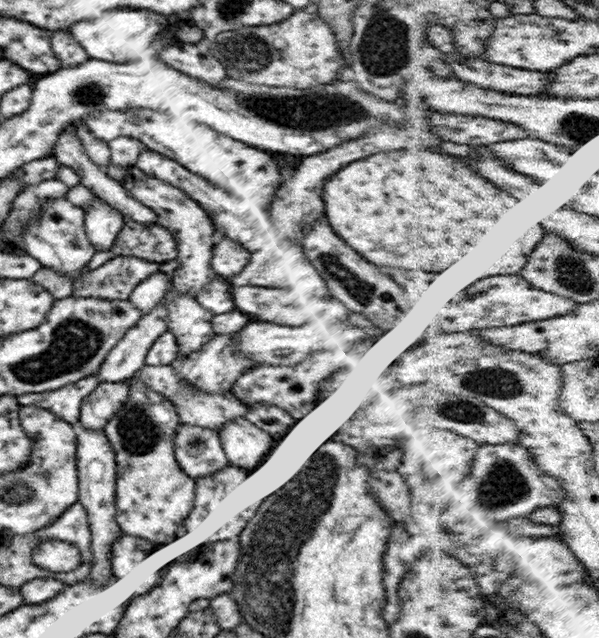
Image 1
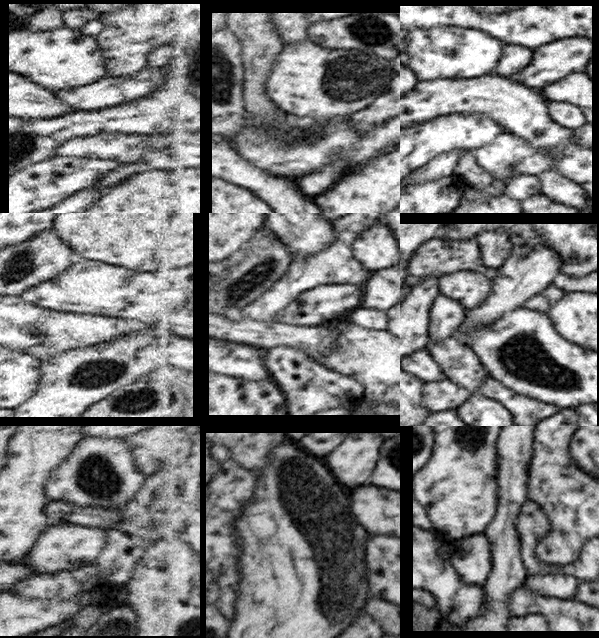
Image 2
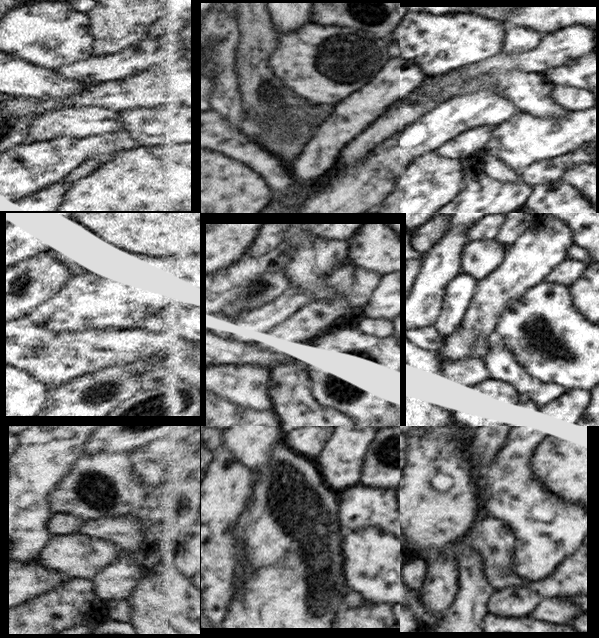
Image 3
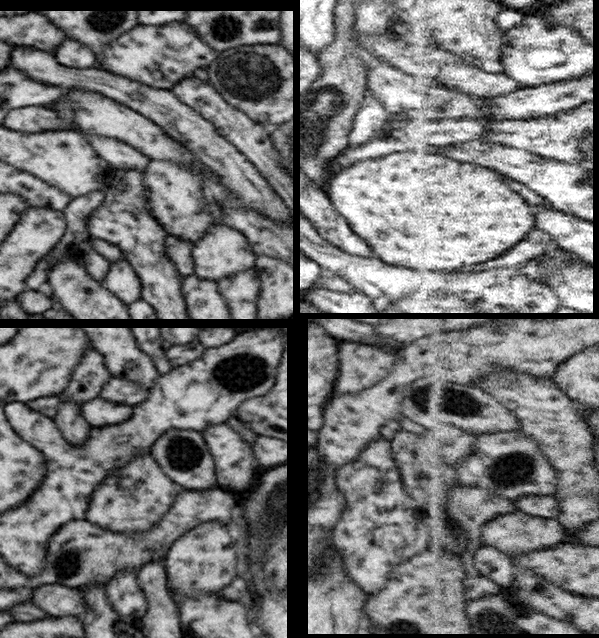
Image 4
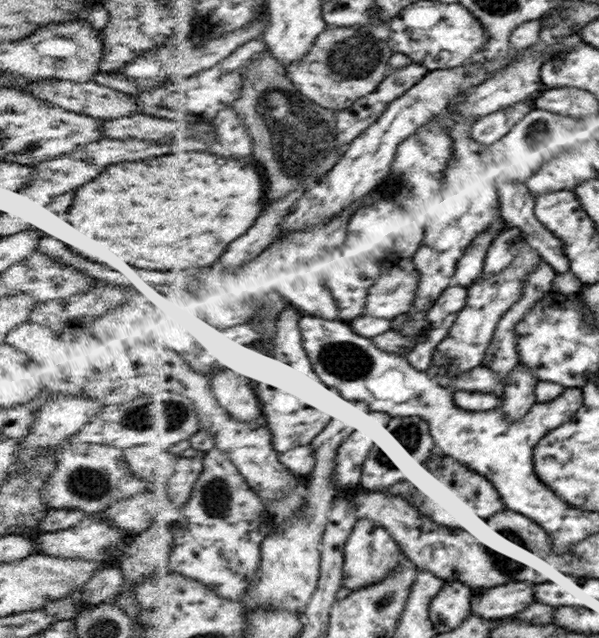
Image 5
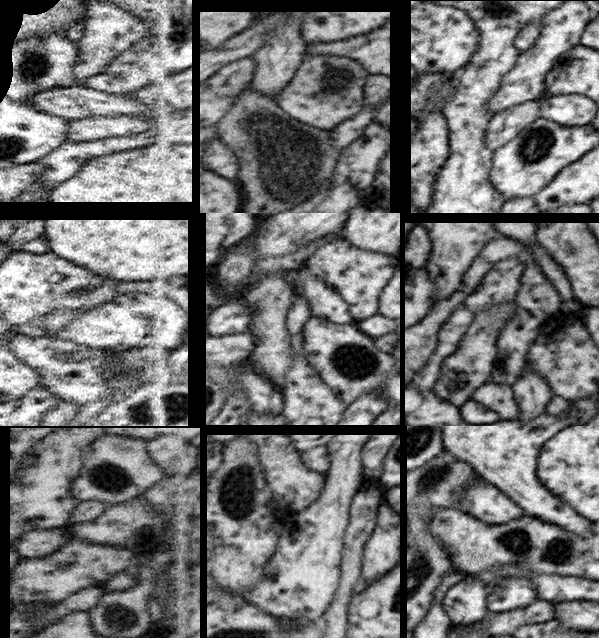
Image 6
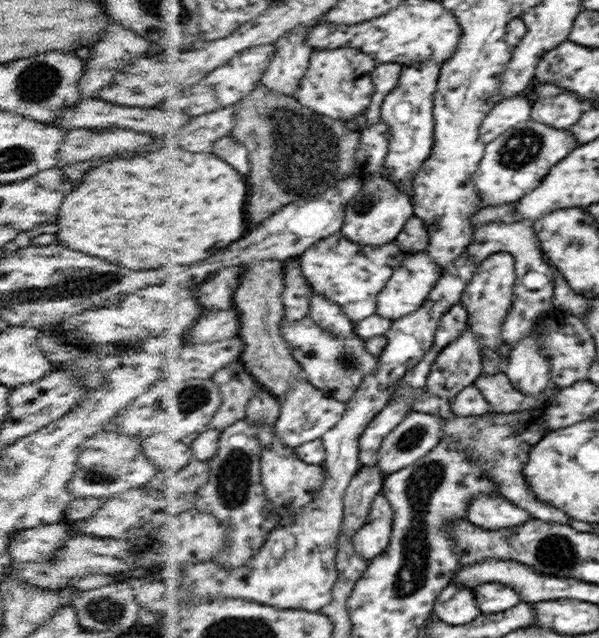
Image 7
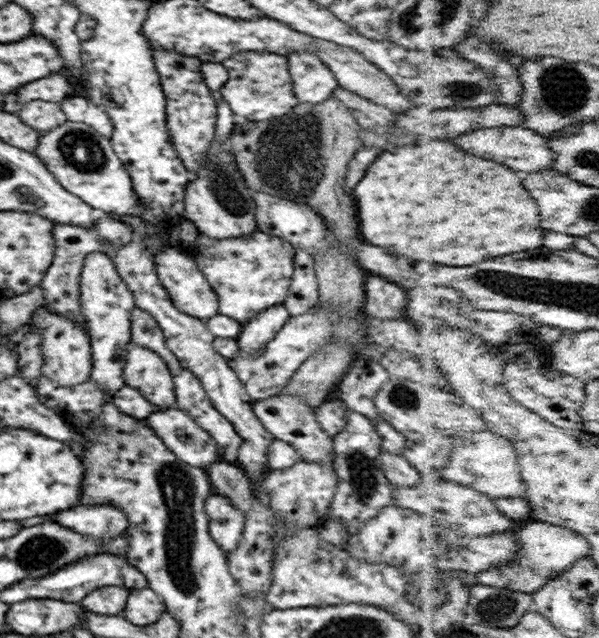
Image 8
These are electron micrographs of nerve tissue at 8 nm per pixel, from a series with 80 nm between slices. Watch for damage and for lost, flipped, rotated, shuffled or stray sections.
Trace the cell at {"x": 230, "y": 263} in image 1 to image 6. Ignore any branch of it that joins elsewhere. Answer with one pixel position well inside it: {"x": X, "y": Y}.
{"x": 377, "y": 224}

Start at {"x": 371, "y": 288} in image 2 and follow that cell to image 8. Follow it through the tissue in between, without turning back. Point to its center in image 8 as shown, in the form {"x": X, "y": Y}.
{"x": 189, "y": 291}

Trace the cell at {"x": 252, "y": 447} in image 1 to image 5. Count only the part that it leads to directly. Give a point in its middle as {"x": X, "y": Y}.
{"x": 350, "y": 453}

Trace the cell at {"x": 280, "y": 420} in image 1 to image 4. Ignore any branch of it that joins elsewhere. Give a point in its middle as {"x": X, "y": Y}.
{"x": 270, "y": 452}

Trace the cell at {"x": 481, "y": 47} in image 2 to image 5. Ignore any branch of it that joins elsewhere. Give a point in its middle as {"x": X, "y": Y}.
{"x": 435, "y": 36}

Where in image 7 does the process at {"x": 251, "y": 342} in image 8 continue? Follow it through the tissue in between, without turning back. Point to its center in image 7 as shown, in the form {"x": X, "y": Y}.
{"x": 325, "y": 315}

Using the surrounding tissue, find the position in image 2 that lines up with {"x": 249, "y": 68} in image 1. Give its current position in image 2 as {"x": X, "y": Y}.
{"x": 350, "y": 93}

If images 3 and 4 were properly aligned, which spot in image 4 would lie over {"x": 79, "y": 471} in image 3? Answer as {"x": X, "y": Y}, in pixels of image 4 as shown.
{"x": 526, "y": 451}

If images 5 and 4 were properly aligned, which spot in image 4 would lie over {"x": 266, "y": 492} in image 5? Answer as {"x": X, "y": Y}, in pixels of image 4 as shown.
{"x": 328, "y": 475}

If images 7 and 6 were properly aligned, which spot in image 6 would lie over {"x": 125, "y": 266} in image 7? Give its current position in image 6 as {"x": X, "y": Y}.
{"x": 113, "y": 273}

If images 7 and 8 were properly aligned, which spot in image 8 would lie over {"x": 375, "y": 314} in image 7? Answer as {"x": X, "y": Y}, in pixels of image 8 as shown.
{"x": 223, "y": 314}

